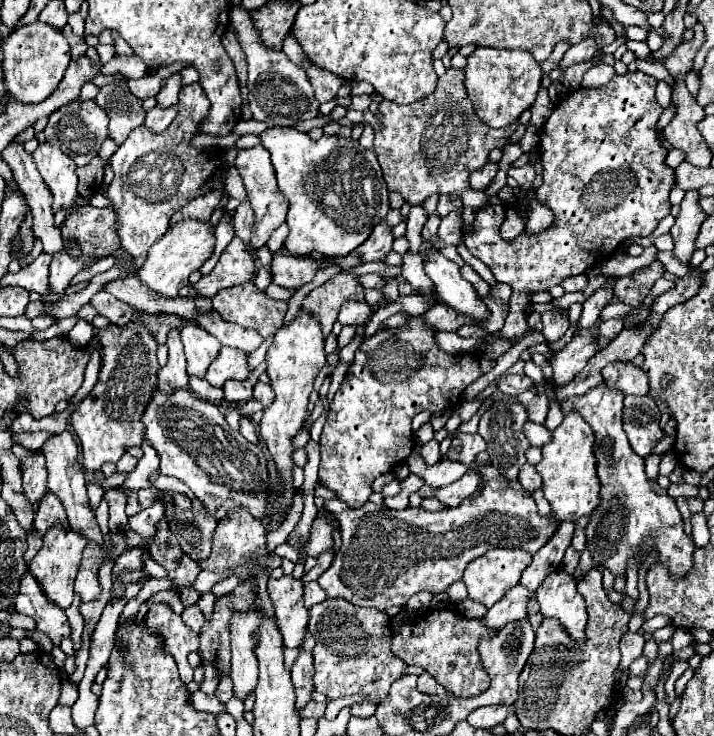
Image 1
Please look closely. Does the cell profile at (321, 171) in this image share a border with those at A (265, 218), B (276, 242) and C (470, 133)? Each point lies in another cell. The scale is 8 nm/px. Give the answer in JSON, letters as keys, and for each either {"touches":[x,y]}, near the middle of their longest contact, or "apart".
{"A":{"touches":[276,180]},"B":{"touches":[287,235]},"C":{"touches":[381,170]}}

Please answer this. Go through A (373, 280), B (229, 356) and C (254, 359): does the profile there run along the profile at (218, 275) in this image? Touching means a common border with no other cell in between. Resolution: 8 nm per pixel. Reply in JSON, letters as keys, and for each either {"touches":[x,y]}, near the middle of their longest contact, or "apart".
{"A":"apart","B":"apart","C":"apart"}

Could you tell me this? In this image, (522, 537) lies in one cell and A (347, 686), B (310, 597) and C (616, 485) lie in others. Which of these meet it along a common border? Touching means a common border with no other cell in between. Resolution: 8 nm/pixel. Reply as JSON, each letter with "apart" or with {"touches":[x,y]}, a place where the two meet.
{"A":{"touches":[355,604]},"B":{"touches":[321,588]},"C":"apart"}

